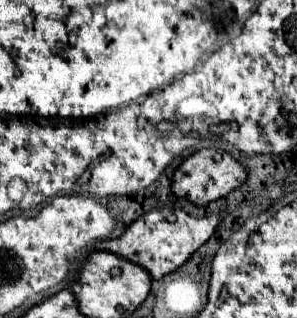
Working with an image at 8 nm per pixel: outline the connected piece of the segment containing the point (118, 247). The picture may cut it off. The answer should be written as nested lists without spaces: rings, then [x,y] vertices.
[[[155,209],[145,215],[141,215],[137,221],[133,221],[125,233],[117,239],[103,241],[95,245],[99,251],[111,251],[117,255],[127,257],[129,261],[137,261],[143,269],[149,271],[151,279],[161,279],[167,273],[173,273],[177,267],[181,267],[203,243],[209,241],[209,237],[215,233],[217,223],[221,221],[221,215],[205,215],[205,217],[193,217],[185,213],[183,209]]]

